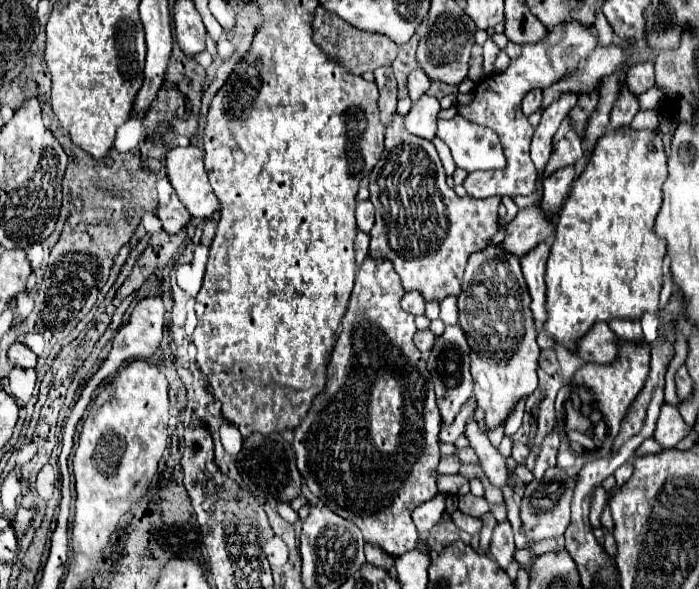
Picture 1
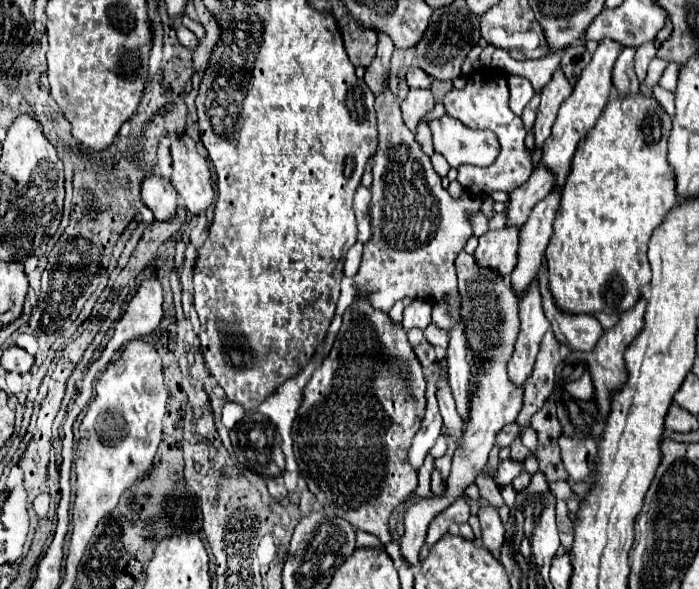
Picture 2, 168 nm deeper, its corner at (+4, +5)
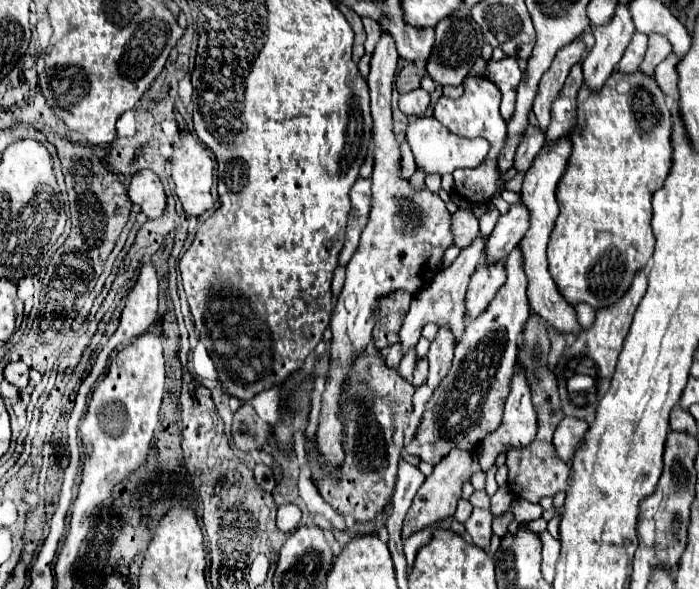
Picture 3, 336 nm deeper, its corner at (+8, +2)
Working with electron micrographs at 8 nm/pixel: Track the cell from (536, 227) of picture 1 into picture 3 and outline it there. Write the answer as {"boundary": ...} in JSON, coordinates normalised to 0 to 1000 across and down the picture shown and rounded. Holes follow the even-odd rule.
{"boundary":[[[687,447],[681,467],[675,467],[670,497],[667,497],[667,542],[681,542],[701,518],[712,491],[724,480],[721,447],[710,447],[710,453],[692,453]]]}

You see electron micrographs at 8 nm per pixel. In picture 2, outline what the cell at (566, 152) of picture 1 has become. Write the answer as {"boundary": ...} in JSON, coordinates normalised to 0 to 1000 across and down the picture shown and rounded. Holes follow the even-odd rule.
{"boundary":[[[773,272],[755,309],[735,326],[730,326],[727,384],[747,384],[767,343],[773,343],[795,312],[795,295]]]}

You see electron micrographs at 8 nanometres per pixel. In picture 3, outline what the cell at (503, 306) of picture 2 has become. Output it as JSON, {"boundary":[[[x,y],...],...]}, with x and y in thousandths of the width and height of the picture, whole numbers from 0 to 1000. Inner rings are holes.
{"boundary":[[[644,766],[624,793],[621,803],[615,810],[609,810],[609,817],[604,820],[601,834],[595,837],[589,861],[584,864],[584,874],[578,881],[578,895],[575,895],[575,915],[584,915],[589,905],[604,902],[607,895],[627,888],[629,881],[641,881],[649,874],[652,868],[652,854],[658,847],[661,837],[661,823],[667,813],[672,813],[672,806],[678,806],[681,800],[687,800],[684,789],[684,772],[681,766]]]}

